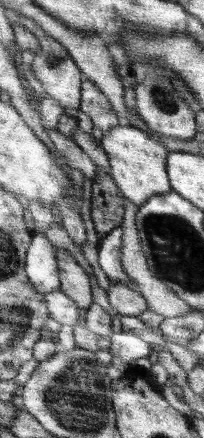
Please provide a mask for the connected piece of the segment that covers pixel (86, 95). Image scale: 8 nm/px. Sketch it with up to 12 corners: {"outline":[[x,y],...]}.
{"outline":[[91,80],[81,82],[78,110],[100,134],[123,122]]}

